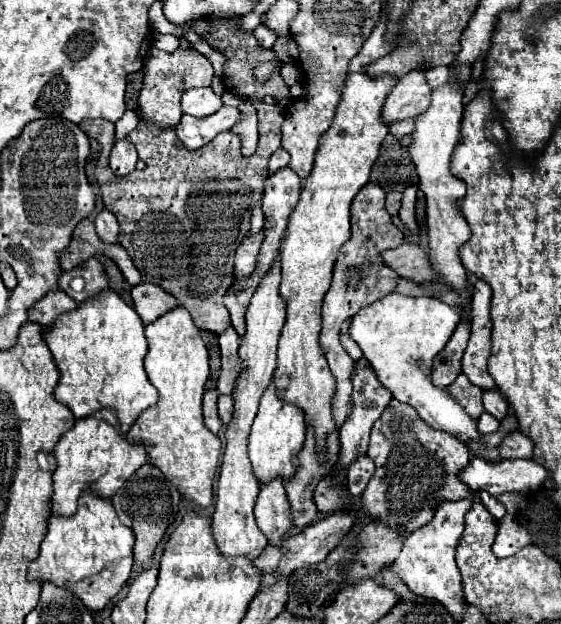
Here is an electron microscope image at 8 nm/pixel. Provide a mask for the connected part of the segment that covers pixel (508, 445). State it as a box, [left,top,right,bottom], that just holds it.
[499,432,533,458]

